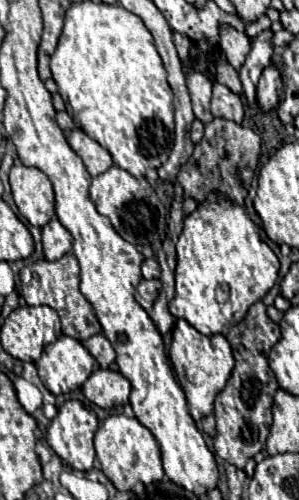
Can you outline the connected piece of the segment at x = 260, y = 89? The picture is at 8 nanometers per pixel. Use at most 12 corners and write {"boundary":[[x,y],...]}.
{"boundary":[[275,66],[263,70],[257,84],[257,106],[261,112],[277,108],[283,90]]}

